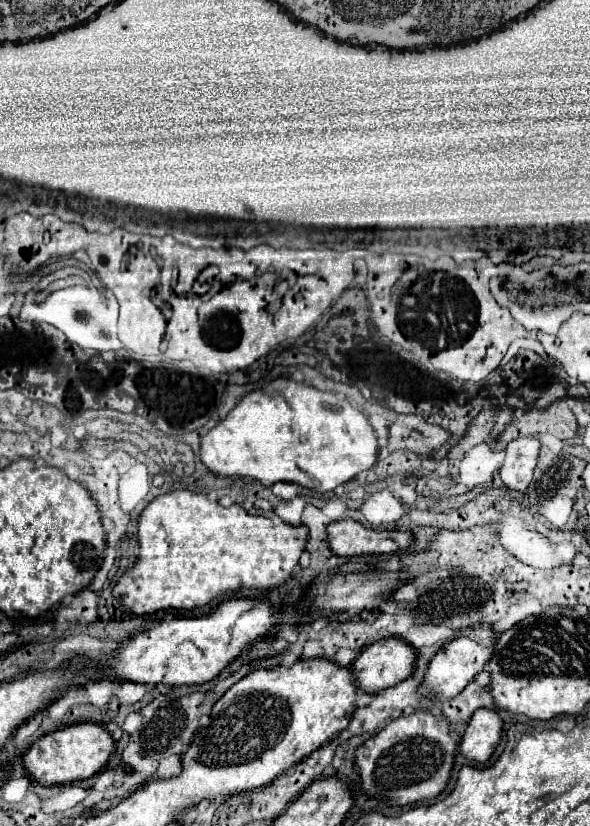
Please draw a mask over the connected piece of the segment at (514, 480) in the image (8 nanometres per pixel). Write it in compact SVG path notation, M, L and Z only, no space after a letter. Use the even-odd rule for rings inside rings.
M520 437L508 443L508 447L504 449L506 457L500 467L500 477L508 489L520 493L526 491L526 487L532 481L538 451L540 451L538 437Z

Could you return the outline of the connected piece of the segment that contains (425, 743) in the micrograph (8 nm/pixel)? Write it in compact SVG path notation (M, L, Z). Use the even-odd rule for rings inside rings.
M416 711L392 719L384 731L370 737L356 751L356 765L360 769L362 789L394 805L408 805L422 799L434 799L440 795L454 767L458 753L458 741L452 737L452 729L444 715L432 715L428 711Z

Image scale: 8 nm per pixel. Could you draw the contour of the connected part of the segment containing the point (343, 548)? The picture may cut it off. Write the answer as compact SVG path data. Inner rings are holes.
M344 517L340 521L334 521L328 525L328 547L332 553L342 555L342 557L352 557L352 555L380 555L380 553L394 553L398 549L406 551L412 543L412 535L404 531L382 531L382 529L370 529L360 525L358 521Z

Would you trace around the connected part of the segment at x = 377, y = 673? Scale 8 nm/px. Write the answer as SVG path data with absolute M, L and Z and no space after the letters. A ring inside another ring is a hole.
M388 637L368 645L352 663L352 671L362 691L378 693L408 679L414 663L416 649L400 637Z

